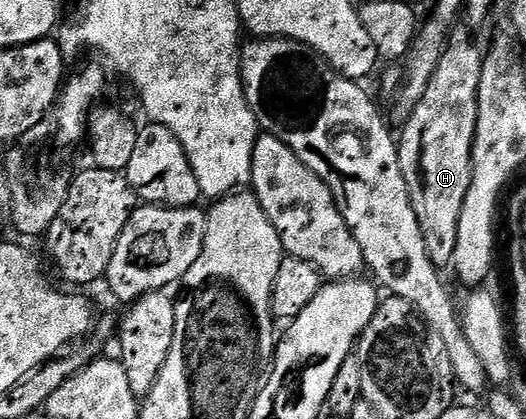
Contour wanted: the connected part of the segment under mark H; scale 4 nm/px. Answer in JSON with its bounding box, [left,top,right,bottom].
[397,24,483,268]

